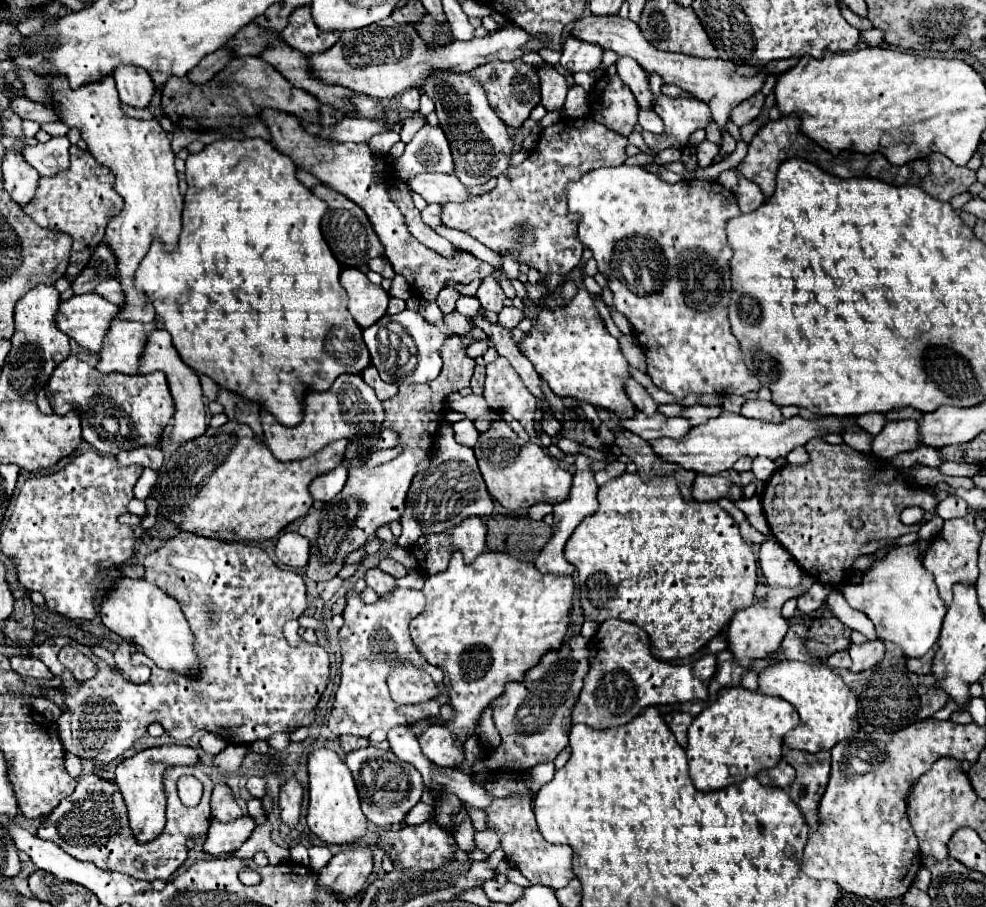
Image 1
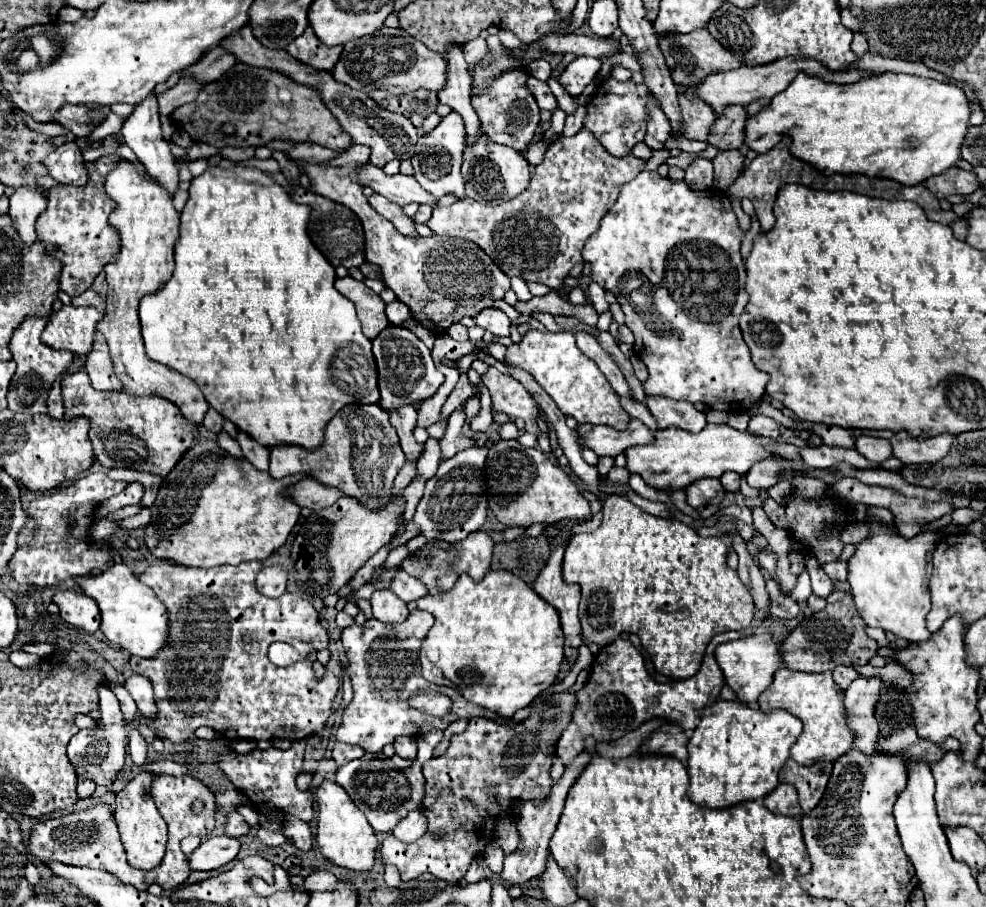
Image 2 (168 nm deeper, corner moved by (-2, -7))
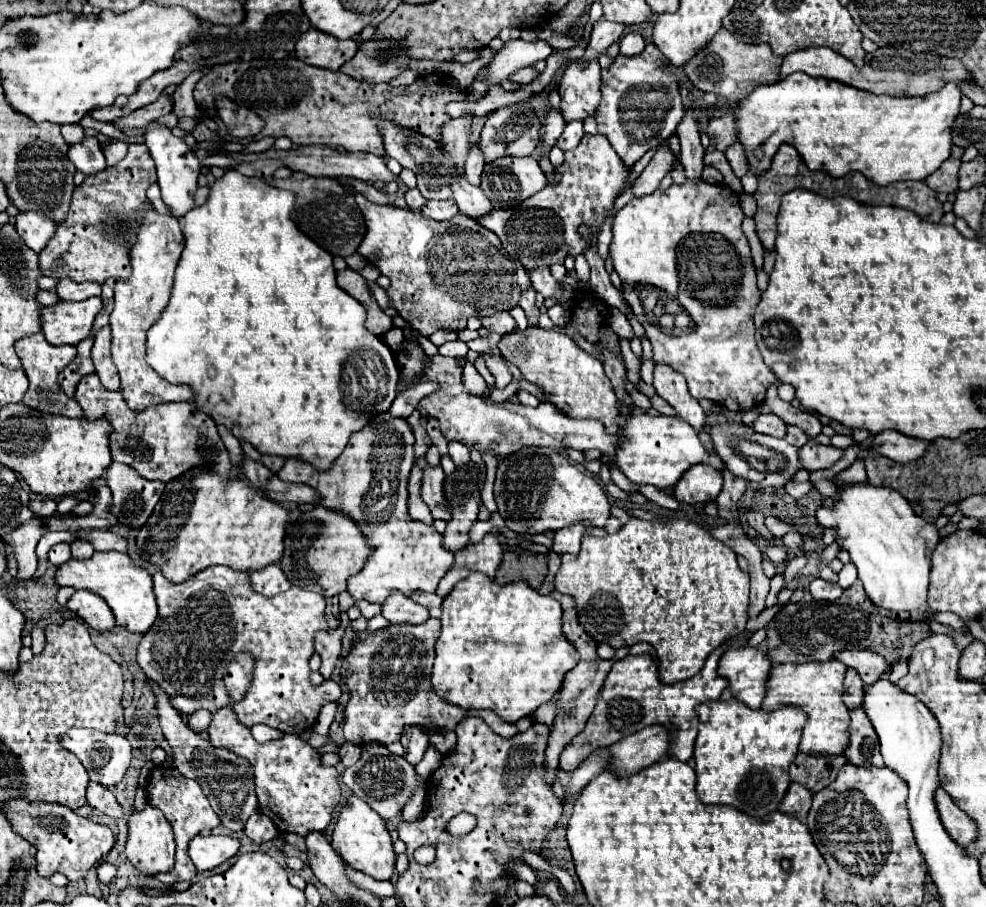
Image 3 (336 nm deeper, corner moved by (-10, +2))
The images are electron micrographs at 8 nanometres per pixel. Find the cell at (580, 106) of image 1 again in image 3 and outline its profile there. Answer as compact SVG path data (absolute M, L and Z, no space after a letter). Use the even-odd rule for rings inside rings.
M571 121L567 123L563 135L557 141L557 147L563 151L571 151L575 145L579 145L579 141L583 139L583 123L581 121Z

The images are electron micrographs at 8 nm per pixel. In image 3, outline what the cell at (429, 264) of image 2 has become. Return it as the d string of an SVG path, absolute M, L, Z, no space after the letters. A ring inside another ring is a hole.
M355 195L357 205L365 217L367 233L359 251L371 265L375 265L381 275L389 277L391 285L387 289L391 307L409 323L411 329L429 337L439 329L463 331L469 317L487 317L499 311L511 311L519 303L519 295L531 287L531 279L525 267L503 251L499 237L479 225L475 219L459 213L447 221L433 221L419 211L401 209L395 205L377 205L367 201L363 195Z

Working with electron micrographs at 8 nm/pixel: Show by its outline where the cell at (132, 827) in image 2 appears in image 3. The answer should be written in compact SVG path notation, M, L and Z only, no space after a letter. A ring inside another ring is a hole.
M147 805L143 811L133 811L129 817L129 839L125 845L125 855L137 867L139 873L143 875L157 875L157 873L167 873L175 865L175 839L171 825L163 817L163 813L151 805Z

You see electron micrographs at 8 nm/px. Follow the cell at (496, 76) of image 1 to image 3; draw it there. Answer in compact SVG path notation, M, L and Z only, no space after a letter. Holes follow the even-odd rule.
M527 101L497 109L495 113L491 113L487 117L487 123L485 123L485 127L481 131L481 137L479 137L479 149L485 157L485 163L491 163L491 161L495 161L499 157L505 157L505 155L511 155L511 157L531 155L533 149L539 143L539 127L541 127L539 117L531 111Z

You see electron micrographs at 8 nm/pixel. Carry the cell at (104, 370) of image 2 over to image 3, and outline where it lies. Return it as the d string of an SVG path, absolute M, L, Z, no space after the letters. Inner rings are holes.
M103 327L95 335L91 359L93 359L93 365L95 365L95 373L99 375L103 387L109 389L109 391L119 391L119 375L117 375L117 369L113 365L109 345L111 345L111 329Z

